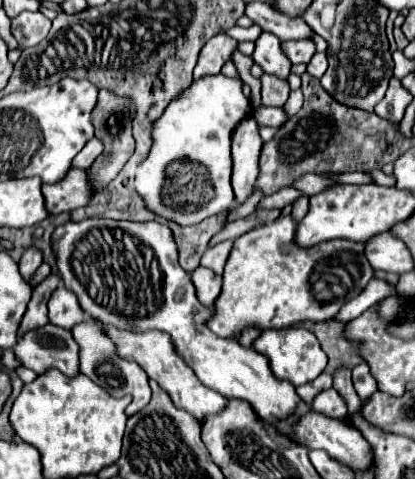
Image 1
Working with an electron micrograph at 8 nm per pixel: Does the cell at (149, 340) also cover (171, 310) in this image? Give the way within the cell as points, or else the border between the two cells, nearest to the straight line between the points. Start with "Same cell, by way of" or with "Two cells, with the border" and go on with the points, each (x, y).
Two cells, with the border (113, 325), (125, 331), (143, 332), (159, 330), (168, 333), (170, 340), (173, 341), (177, 351), (183, 356), (184, 360)

